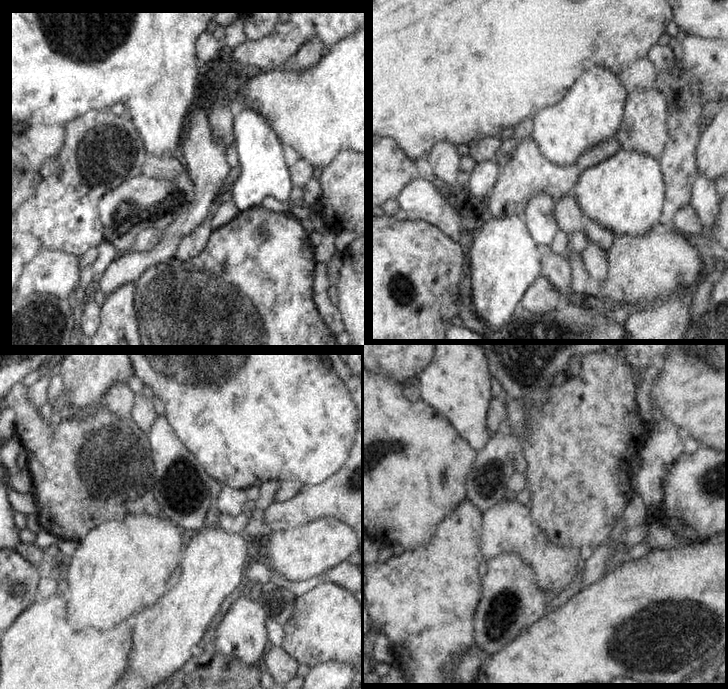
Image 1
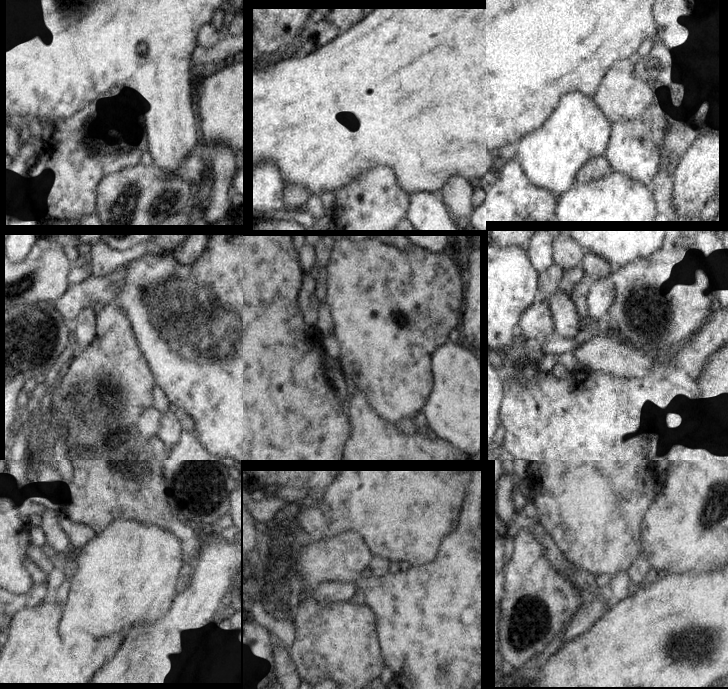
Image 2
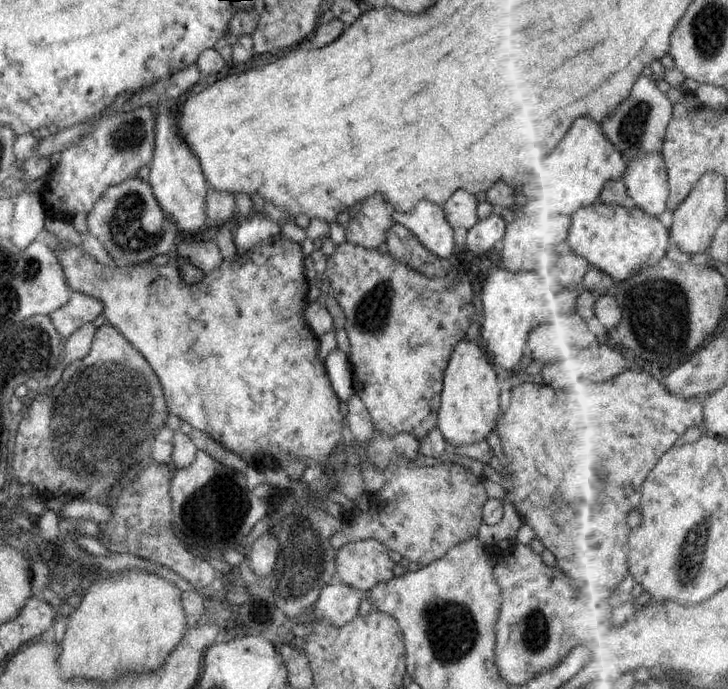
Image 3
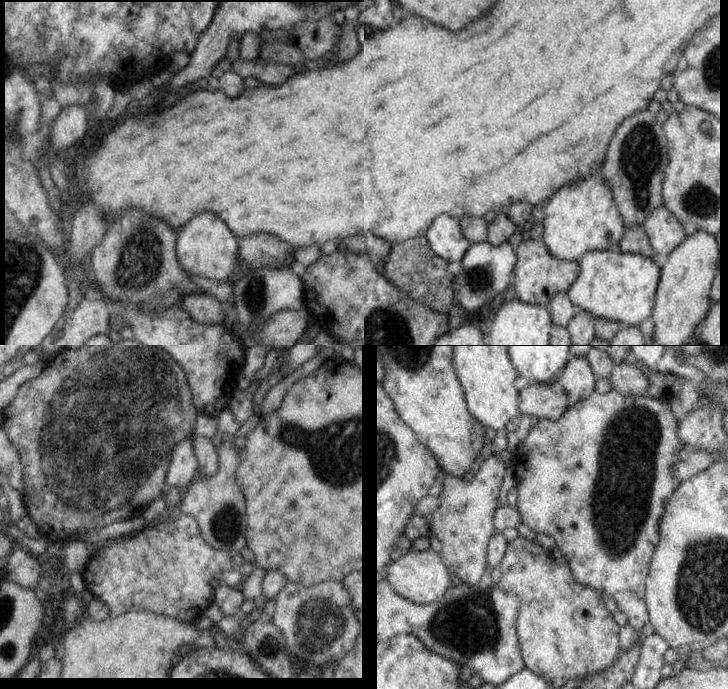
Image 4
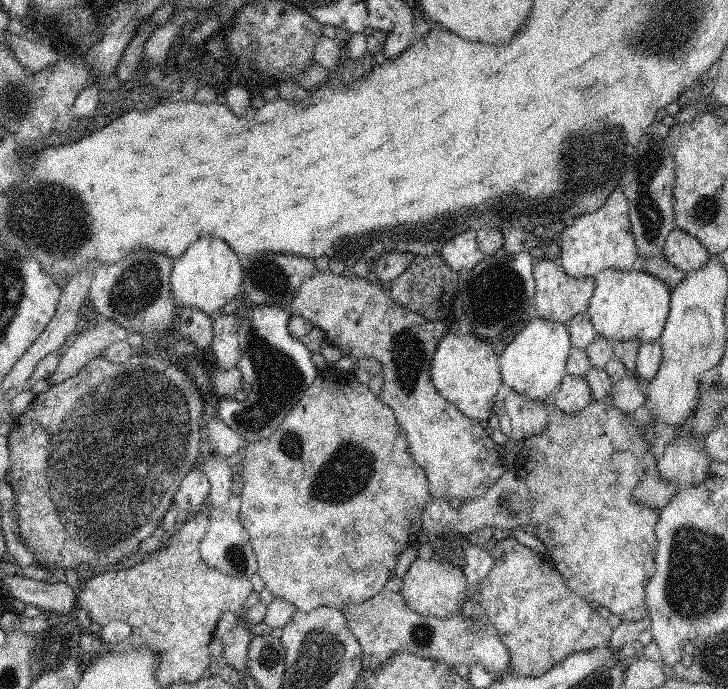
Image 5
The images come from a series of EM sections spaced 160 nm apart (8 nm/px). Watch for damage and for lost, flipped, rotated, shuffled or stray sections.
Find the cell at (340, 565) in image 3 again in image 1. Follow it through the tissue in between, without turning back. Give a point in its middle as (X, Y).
(299, 555)

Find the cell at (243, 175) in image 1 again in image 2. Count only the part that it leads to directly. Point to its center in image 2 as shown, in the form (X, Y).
(264, 192)

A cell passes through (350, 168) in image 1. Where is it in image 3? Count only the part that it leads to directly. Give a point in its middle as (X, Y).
(372, 219)

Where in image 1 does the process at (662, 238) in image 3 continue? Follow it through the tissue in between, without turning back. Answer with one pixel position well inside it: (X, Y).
(626, 195)

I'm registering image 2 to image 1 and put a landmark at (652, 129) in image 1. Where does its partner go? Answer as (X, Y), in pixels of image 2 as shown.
(633, 126)

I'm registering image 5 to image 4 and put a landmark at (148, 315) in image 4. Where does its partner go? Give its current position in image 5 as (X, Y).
(144, 314)

